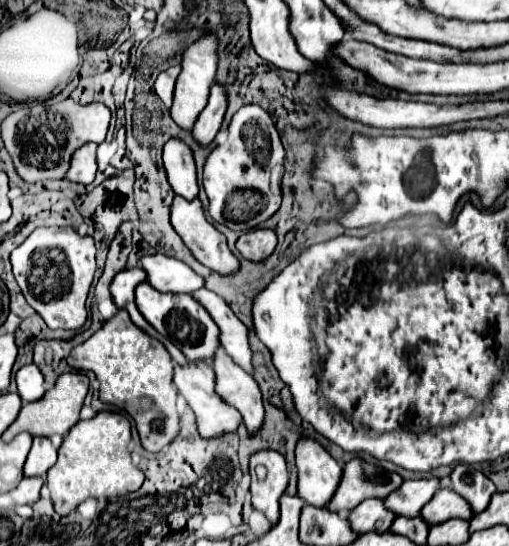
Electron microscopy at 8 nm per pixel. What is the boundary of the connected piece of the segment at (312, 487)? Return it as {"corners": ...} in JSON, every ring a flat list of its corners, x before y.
{"corners":[[301,436,295,448,299,470,299,496,317,508,323,508,337,490,343,466,331,458,325,448,309,436]]}

